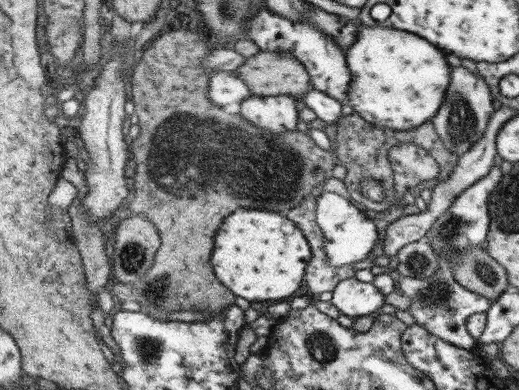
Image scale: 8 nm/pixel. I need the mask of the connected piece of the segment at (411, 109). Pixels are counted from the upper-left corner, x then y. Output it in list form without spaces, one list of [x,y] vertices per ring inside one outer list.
[[[362,24],[358,42],[348,52],[348,64],[352,68],[354,80],[352,80],[350,99],[344,103],[352,106],[354,112],[372,125],[384,129],[407,131],[428,124],[428,121],[433,121],[439,113],[450,76],[448,76],[448,62],[444,60],[444,54],[430,40],[418,34],[410,34],[406,30]]]

